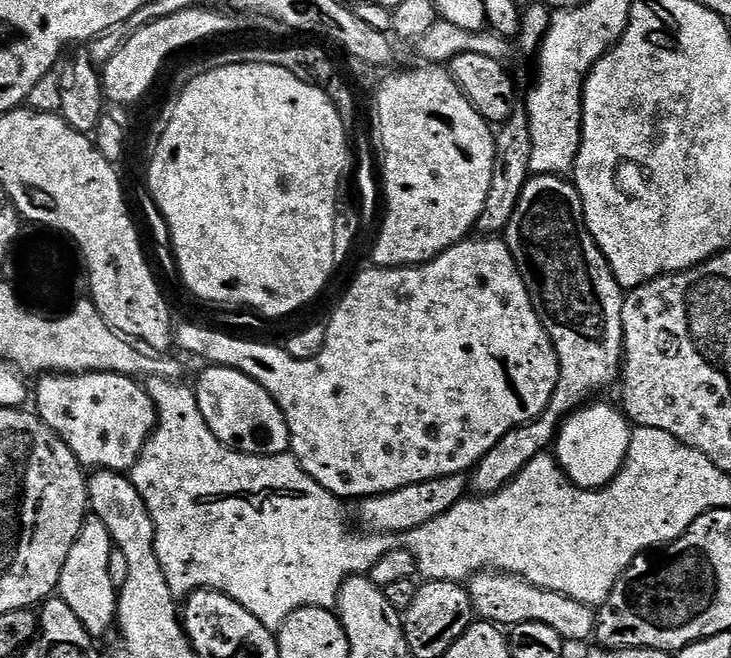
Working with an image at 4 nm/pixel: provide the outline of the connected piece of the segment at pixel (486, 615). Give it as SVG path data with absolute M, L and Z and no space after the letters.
M485 570L476 573L466 584L472 603L472 611L479 619L497 626L511 626L522 622L542 622L558 630L566 642L584 640L593 635L597 613L593 605L583 604L566 594L546 590L523 580L521 576L511 576L509 572Z

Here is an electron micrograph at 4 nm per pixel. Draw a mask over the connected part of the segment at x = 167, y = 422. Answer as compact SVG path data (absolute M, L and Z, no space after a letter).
M149 376L146 380L146 387L150 398L156 407L156 429L148 437L146 446L138 458L138 462L130 470L132 485L142 494L142 502L146 502L146 510L156 527L154 542L156 543L156 553L158 562L162 562L162 574L166 574L166 582L170 582L170 590L178 598L187 598L191 592L196 592L199 588L209 588L215 592L226 594L238 602L238 606L246 606L262 626L266 626L274 634L279 632L280 627L294 614L294 610L303 608L326 608L335 609L342 586L351 576L363 576L371 573L374 562L382 558L382 554L390 554L398 546L398 540L392 534L365 534L363 531L351 532L348 529L348 520L344 517L344 508L341 497L335 496L330 490L326 490L302 466L291 454L281 456L251 456L242 453L235 448L224 445L210 432L202 412L199 410L196 401L195 391L188 388L184 382L174 380L163 380L157 376Z

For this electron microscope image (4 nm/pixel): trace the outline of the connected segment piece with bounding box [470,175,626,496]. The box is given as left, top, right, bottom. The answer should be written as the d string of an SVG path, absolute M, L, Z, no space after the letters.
M533 175L526 182L522 194L518 198L518 206L514 206L514 218L510 218L506 243L518 270L522 274L522 282L526 282L526 290L530 294L530 302L558 354L558 382L554 386L554 394L546 406L546 410L528 424L518 426L494 450L490 450L477 462L470 472L470 488L477 496L489 496L502 490L530 462L530 458L543 456L553 447L560 425L572 413L583 408L599 394L603 388L617 383L622 372L624 355L624 327L622 326L622 306L625 289L620 287L614 278L602 250L594 242L590 230L584 221L582 198L578 194L575 183L564 176Z

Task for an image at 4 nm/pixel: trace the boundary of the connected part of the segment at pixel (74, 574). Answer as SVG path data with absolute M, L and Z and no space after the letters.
M88 518L85 519L74 546L70 546L70 558L66 558L66 566L62 566L58 589L59 599L64 600L66 606L70 606L70 610L74 610L74 614L78 614L78 622L82 622L82 626L93 638L101 638L100 636L106 635L108 631L113 631L116 623L118 589L114 586L114 582L110 582L110 554L113 550L114 545L106 526L102 526L100 520Z

